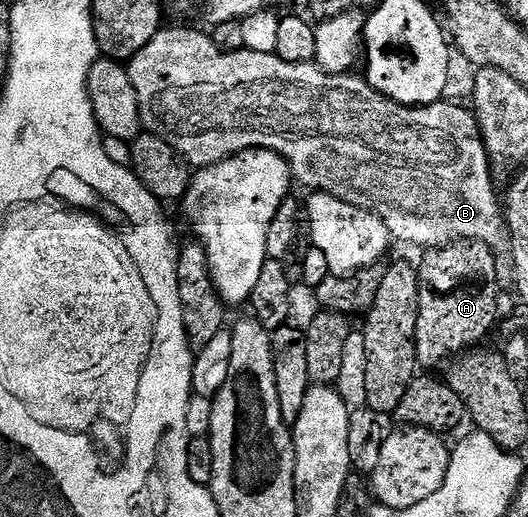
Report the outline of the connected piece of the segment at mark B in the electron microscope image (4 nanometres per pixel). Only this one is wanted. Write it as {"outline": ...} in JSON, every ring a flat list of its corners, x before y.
{"outline":[[169,27,158,31,156,37,147,41,139,53,135,53,128,60,131,85,135,85,135,97,139,97,139,117,141,126,148,134,157,135,167,145,177,150,190,168,200,169,210,167,219,161,229,159,238,151,247,151,250,147,269,147,276,139,285,135,285,147,283,154,289,161,293,178,299,184,310,187,308,190,323,195,334,195,343,201,347,201,356,207,362,207,364,211,375,213,387,225,390,236,394,240,402,239,405,243,418,243,421,247,433,247,441,249,452,239,482,239,485,243,493,243,497,238,504,236,507,231,506,218,503,214,503,203,493,192,493,175,489,172,491,167,490,155,485,151,484,141,481,139,480,129,477,127,477,119,474,112,468,106,458,105,456,102,442,101,432,103,426,107,404,107,402,103,396,103,383,93,379,93,364,78,356,74,330,75,329,72,312,63,288,63,274,53,255,53,254,51,220,51,215,45,212,34,201,31,192,31,189,27]]}

